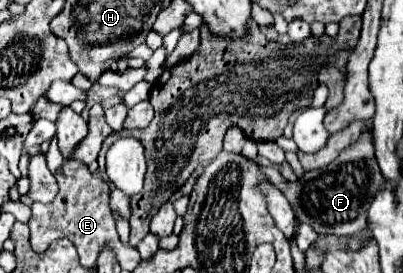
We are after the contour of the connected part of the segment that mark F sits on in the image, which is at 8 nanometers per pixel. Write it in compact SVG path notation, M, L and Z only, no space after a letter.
M364 129L360 139L348 145L334 163L304 173L304 177L296 183L284 181L278 171L274 173L274 185L286 195L298 221L312 225L320 235L354 235L354 231L362 231L362 227L366 227L368 207L384 185L384 177L374 155L374 139L370 129Z

